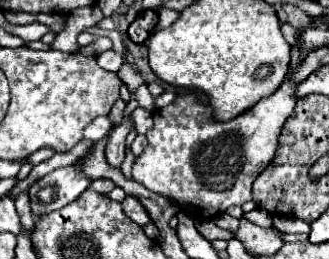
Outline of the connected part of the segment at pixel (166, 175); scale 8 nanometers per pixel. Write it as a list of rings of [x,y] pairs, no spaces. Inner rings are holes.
[[[300,33],[292,47],[292,61],[288,65],[288,73],[286,73],[282,85],[270,97],[264,97],[262,101],[258,101],[258,105],[254,105],[254,109],[246,109],[246,113],[240,113],[232,121],[226,121],[226,123],[214,121],[212,109],[208,107],[208,103],[196,99],[194,95],[178,95],[170,105],[154,111],[152,113],[154,125],[146,133],[148,147],[134,161],[132,179],[138,181],[140,185],[144,185],[148,191],[172,199],[182,211],[186,211],[188,215],[192,215],[196,219],[198,217],[200,219],[216,219],[228,207],[244,205],[246,201],[250,201],[252,199],[252,195],[250,195],[252,183],[272,161],[272,157],[278,149],[278,135],[282,131],[282,125],[290,117],[290,113],[294,111],[294,105],[298,101],[296,89],[300,85],[292,81],[292,75],[294,75],[294,71],[298,71],[298,67],[302,65],[302,61],[308,55],[310,53],[302,53],[302,33]]]

